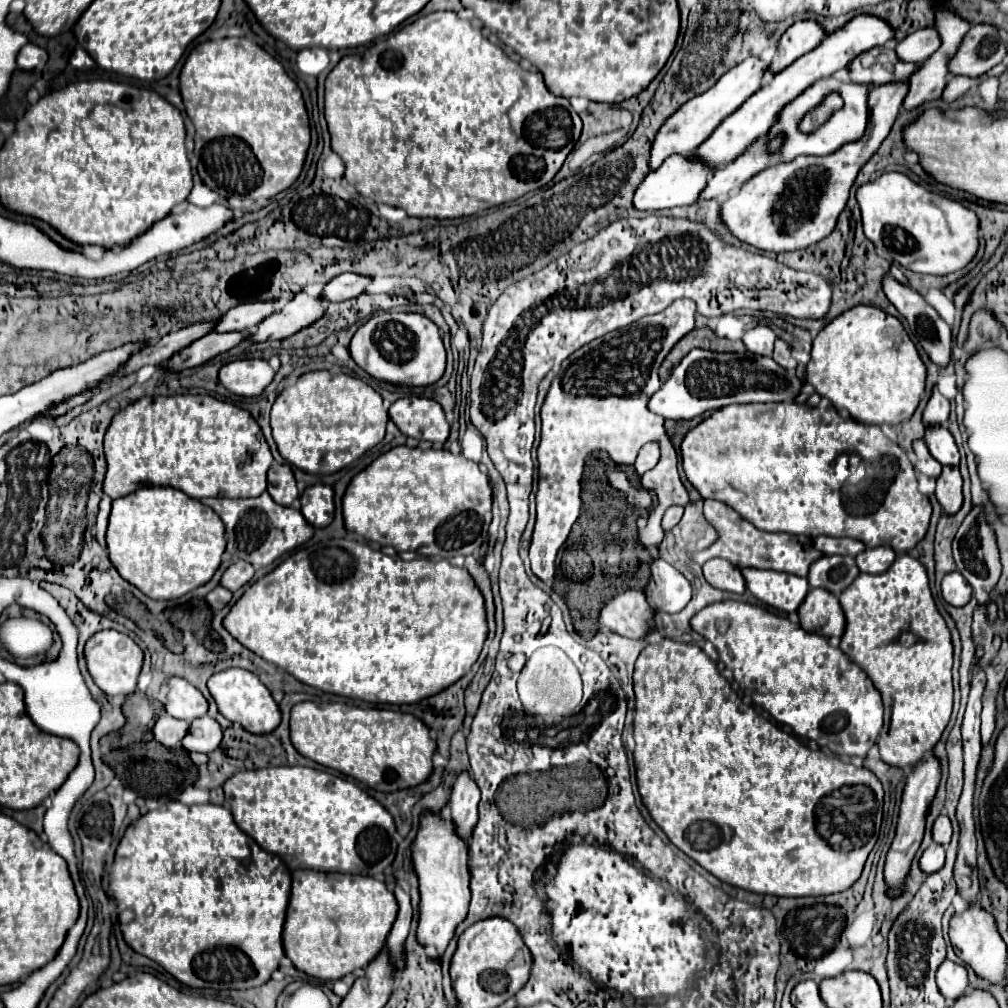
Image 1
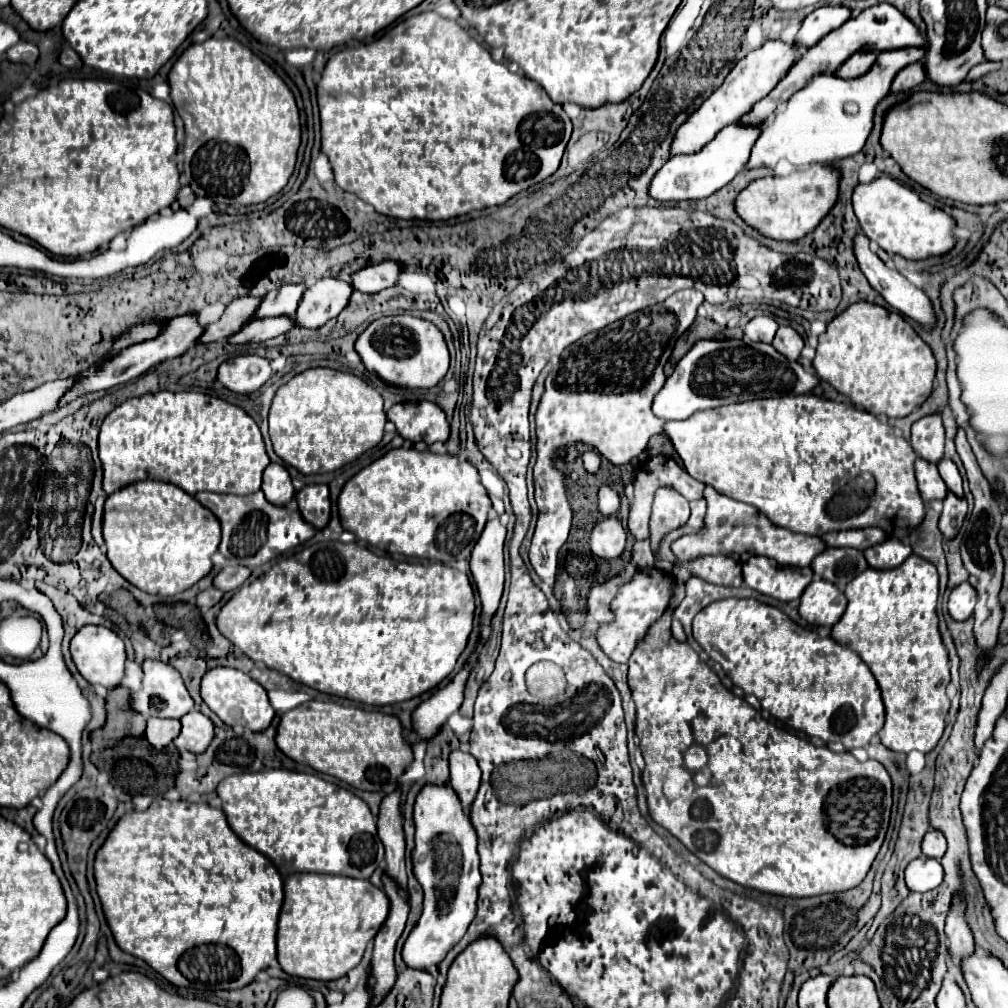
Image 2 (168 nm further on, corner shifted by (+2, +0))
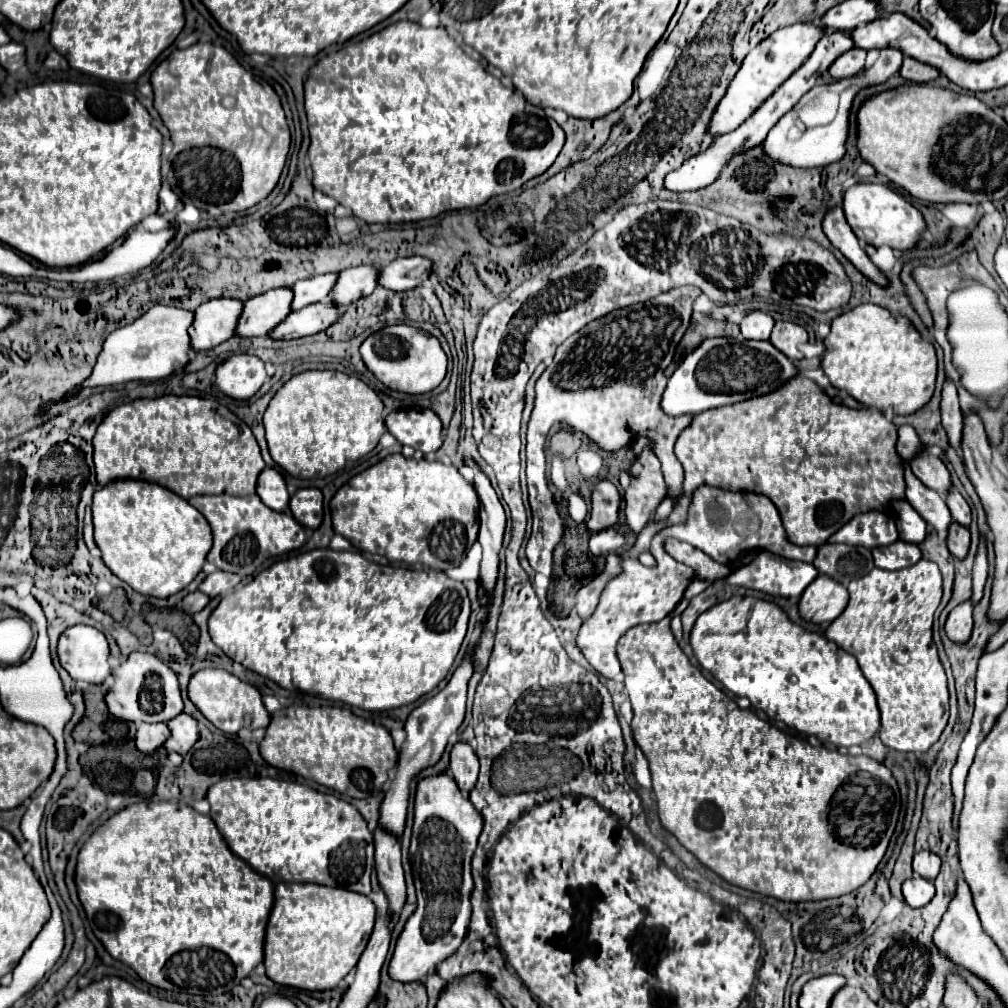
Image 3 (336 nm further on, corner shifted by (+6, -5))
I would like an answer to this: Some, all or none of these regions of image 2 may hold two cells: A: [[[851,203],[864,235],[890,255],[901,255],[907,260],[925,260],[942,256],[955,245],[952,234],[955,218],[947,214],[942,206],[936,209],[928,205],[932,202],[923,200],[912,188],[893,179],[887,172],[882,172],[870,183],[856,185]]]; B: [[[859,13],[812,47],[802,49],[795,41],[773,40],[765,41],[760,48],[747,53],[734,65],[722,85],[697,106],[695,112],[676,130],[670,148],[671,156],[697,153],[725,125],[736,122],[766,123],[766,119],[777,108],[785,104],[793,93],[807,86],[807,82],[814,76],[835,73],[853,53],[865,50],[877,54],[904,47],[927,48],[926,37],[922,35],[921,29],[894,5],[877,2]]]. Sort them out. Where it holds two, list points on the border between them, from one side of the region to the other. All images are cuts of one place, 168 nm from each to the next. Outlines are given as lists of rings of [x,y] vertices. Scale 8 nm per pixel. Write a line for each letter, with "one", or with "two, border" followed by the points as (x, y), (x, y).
A: one
B: two, border (803, 49), (786, 74), (740, 121)

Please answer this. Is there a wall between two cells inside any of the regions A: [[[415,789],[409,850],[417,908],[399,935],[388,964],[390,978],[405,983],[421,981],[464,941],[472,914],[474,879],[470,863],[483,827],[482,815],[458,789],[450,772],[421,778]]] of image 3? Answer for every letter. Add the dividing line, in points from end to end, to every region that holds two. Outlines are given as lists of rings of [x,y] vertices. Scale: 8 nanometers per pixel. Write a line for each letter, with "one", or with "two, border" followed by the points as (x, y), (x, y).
A: one

